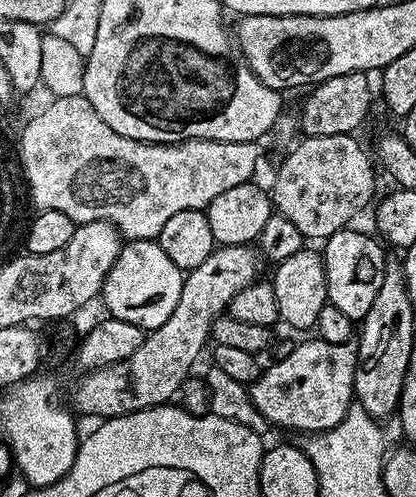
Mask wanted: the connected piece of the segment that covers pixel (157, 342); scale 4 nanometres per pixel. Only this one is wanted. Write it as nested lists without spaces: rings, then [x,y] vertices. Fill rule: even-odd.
[[[243,245],[240,247],[215,246],[214,252],[208,257],[208,261],[196,265],[182,280],[182,292],[180,301],[176,301],[176,309],[172,309],[172,317],[164,325],[157,327],[155,331],[149,332],[143,338],[142,344],[137,347],[124,361],[116,361],[107,367],[96,367],[85,372],[86,375],[74,387],[74,392],[70,395],[69,406],[73,408],[79,416],[95,415],[95,420],[115,419],[128,413],[143,411],[149,407],[160,407],[171,402],[170,399],[179,394],[182,390],[182,383],[185,379],[191,378],[194,362],[198,359],[198,354],[206,347],[206,339],[211,338],[214,330],[214,322],[219,315],[229,308],[232,297],[240,293],[249,283],[255,282],[262,271],[264,260],[254,245]]]

